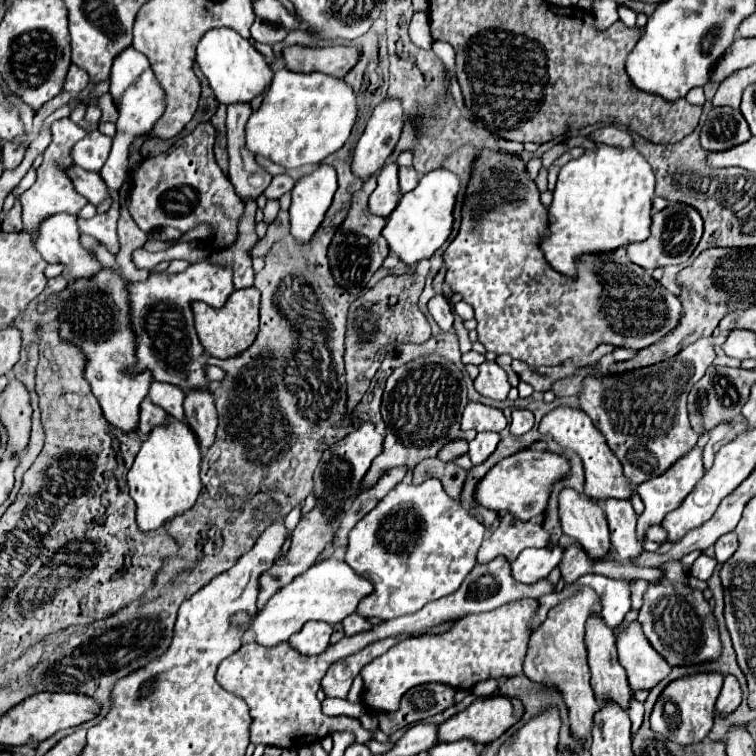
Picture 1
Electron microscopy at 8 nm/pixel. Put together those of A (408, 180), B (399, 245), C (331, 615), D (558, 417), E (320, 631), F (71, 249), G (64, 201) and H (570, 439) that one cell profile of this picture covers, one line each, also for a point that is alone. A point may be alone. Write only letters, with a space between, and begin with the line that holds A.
A
B
C
D H
E
F
G

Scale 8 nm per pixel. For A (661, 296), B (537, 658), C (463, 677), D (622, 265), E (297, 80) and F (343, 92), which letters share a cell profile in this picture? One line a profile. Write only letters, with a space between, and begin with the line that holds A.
A D
B
C
E F

